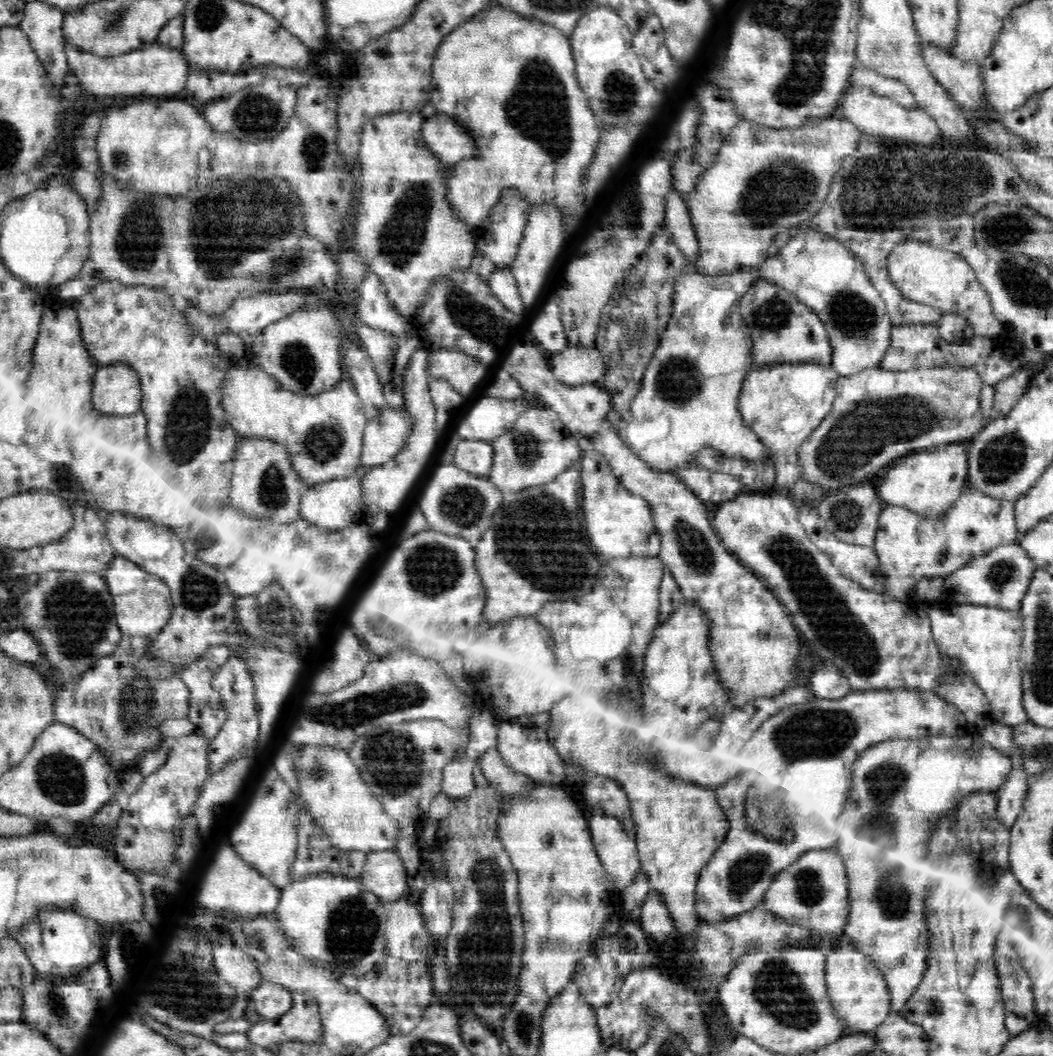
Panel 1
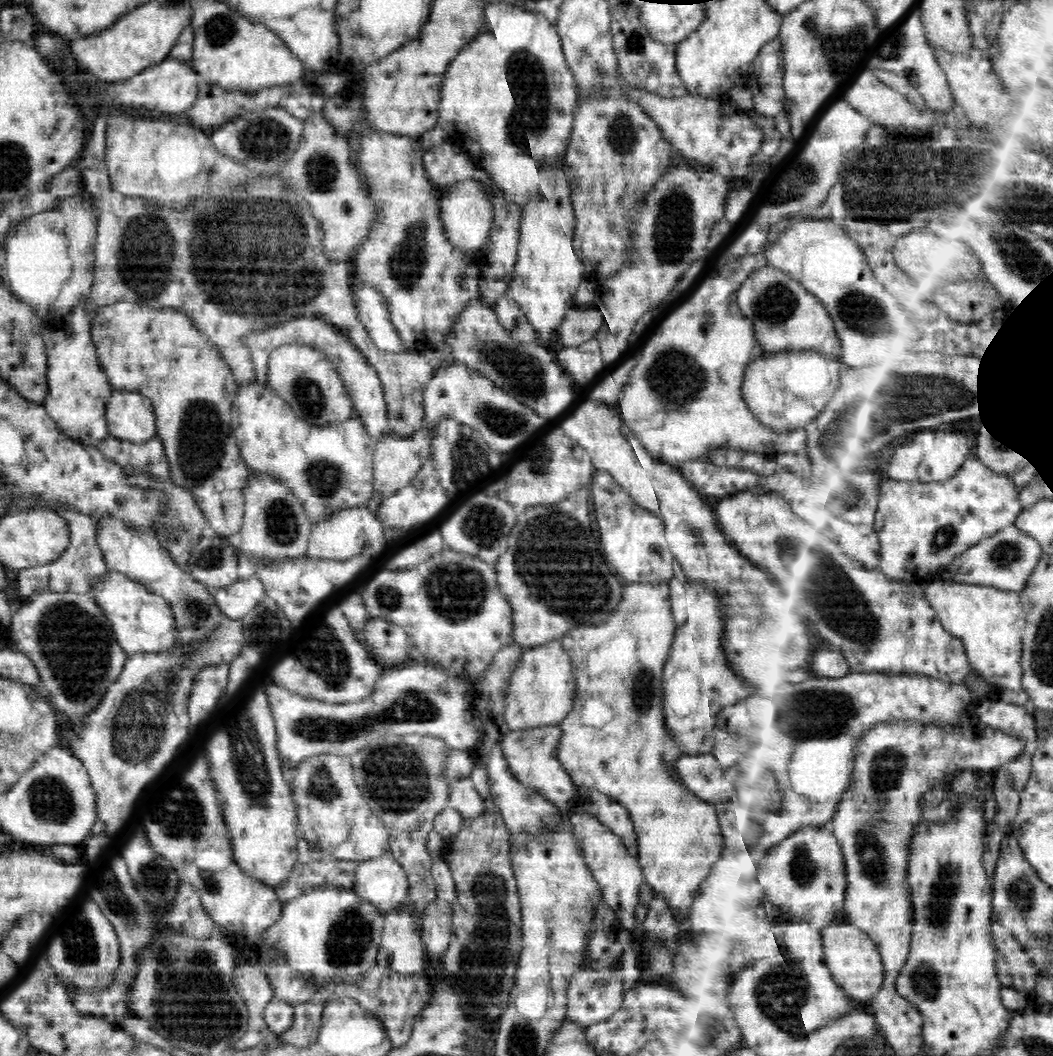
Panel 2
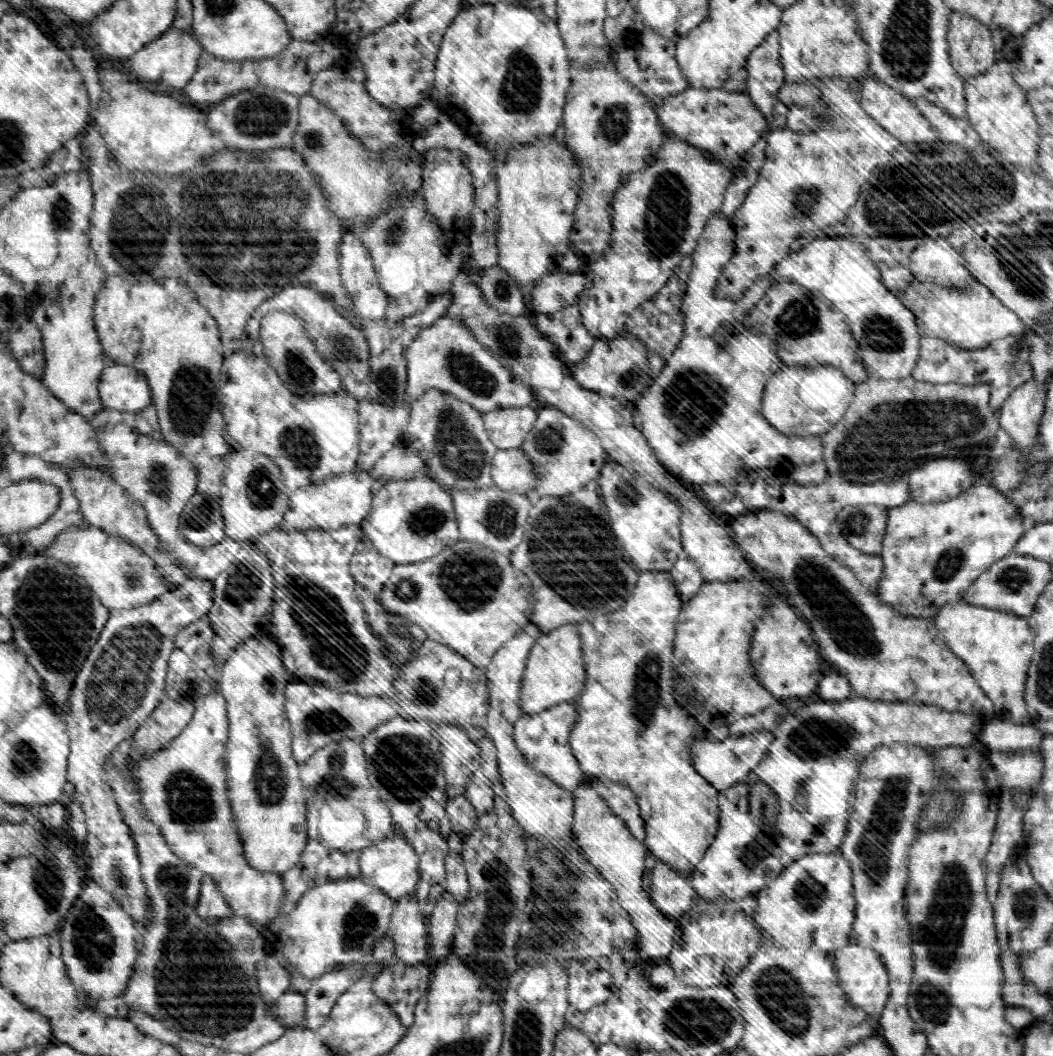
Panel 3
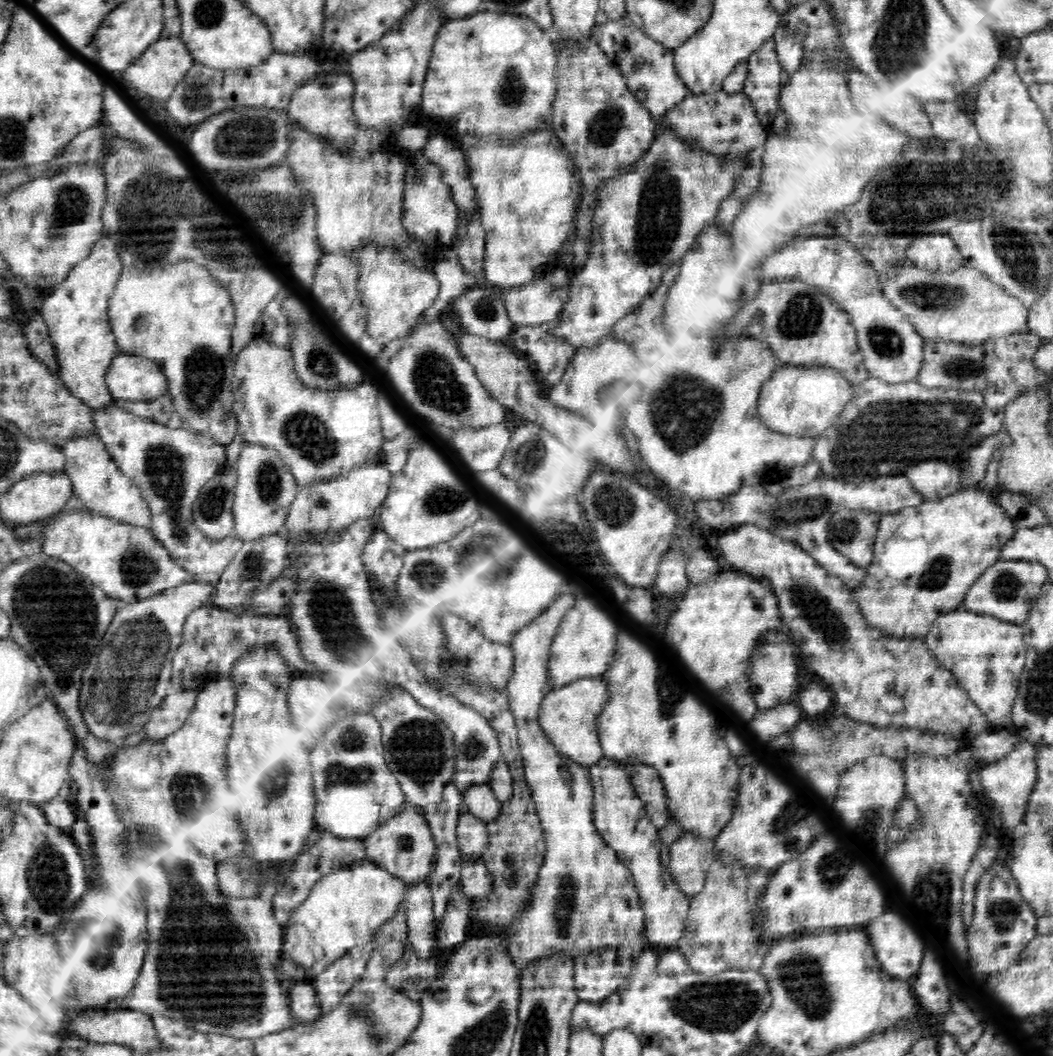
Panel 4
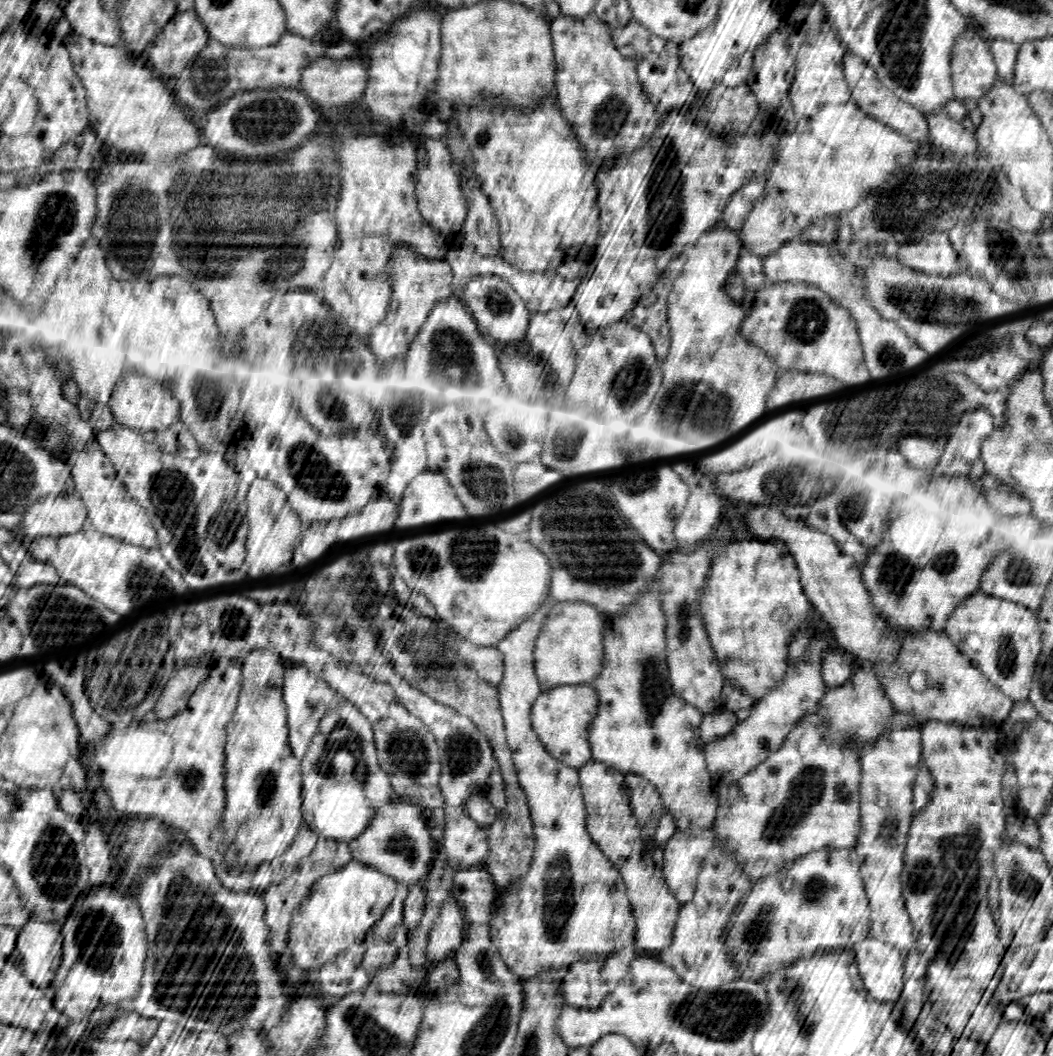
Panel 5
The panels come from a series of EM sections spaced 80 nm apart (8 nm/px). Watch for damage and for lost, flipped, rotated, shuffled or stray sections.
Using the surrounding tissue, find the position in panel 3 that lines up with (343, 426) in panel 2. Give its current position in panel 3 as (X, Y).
(327, 392)

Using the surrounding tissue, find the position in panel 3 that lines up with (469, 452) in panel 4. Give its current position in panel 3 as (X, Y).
(494, 427)

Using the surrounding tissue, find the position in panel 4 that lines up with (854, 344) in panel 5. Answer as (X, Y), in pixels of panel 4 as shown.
(855, 332)

